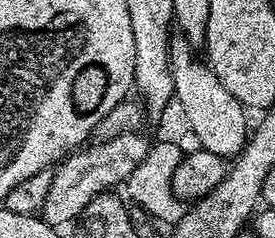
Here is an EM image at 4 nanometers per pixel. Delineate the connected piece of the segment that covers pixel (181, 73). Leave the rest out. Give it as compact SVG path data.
M181 36L171 37L170 40L170 71L172 72L172 84L174 85L174 98L176 106L182 109L182 114L186 117L186 122L190 125L190 130L194 133L194 138L201 149L212 152L216 156L233 160L242 153L242 149L246 147L248 141L248 126L246 130L246 114L247 107L240 104L240 100L236 100L236 96L232 96L232 92L228 92L228 88L224 88L224 84L220 84L220 80L216 80L216 76L206 65L201 57L196 55L195 47L190 45L187 38Z

